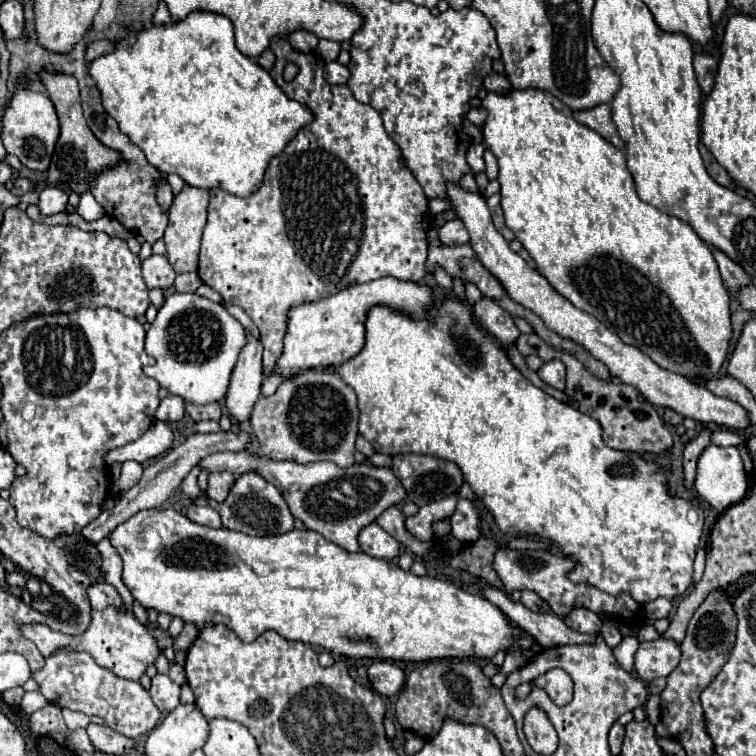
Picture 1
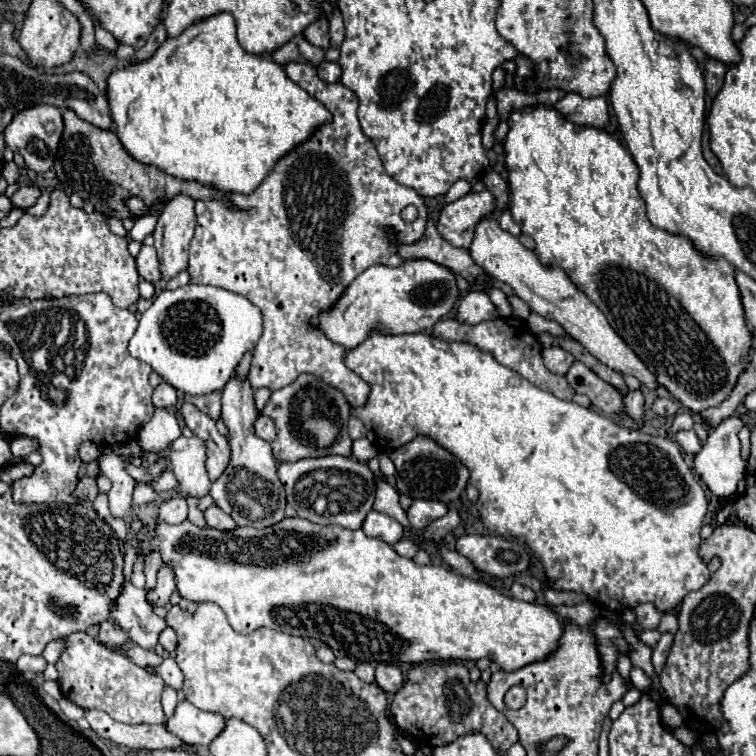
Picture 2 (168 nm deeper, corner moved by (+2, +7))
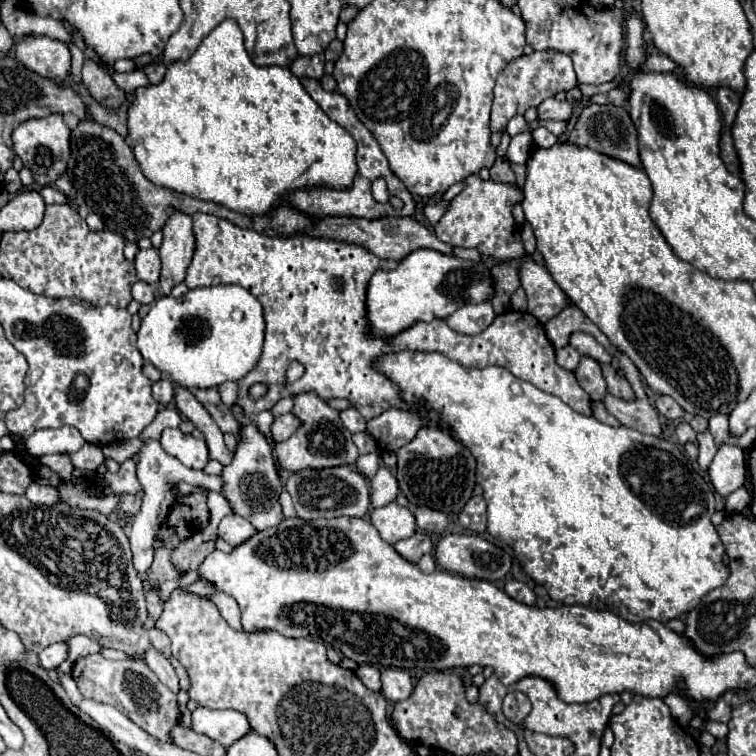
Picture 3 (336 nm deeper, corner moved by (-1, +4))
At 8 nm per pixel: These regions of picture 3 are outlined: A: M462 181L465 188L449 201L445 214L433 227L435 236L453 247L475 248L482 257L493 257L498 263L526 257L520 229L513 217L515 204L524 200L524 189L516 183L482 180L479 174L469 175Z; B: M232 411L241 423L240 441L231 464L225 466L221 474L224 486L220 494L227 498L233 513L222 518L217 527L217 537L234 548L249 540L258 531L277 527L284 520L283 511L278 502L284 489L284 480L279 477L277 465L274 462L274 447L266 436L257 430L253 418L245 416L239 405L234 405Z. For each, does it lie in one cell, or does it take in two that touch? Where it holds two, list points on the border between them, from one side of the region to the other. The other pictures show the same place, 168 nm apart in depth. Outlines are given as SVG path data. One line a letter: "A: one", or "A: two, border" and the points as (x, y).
A: one
B: two, border (233, 513), (244, 517), (257, 531)

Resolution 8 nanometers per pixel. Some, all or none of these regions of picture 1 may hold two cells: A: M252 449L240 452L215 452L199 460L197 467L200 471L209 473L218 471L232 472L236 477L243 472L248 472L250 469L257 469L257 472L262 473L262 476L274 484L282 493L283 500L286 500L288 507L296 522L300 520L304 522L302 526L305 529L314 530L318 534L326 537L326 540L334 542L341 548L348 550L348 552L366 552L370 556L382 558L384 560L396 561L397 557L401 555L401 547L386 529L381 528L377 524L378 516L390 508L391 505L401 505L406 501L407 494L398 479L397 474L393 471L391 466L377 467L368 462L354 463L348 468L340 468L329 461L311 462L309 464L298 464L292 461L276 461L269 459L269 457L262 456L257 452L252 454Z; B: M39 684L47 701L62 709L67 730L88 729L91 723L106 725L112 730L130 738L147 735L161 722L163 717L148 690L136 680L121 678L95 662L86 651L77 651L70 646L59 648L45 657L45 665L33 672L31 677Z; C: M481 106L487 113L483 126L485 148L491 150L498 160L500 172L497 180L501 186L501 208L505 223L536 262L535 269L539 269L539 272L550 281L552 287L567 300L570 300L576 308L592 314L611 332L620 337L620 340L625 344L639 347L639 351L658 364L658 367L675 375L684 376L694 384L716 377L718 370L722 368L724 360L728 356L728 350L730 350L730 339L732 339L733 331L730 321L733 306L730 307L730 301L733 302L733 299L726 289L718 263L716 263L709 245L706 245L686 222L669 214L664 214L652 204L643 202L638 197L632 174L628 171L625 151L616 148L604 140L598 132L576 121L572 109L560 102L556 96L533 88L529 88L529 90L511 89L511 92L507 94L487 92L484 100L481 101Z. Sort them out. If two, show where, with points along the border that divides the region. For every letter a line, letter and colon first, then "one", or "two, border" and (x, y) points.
A: two, border (374, 522), (372, 521), (366, 525), (358, 533), (357, 539), (360, 550)
B: two, border (62, 709), (67, 707), (96, 716), (103, 723)
C: one

